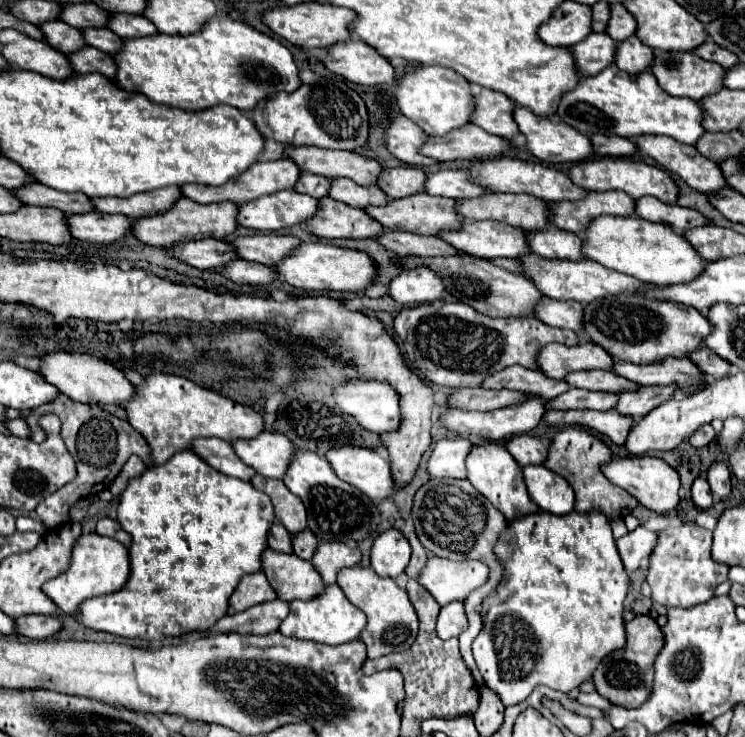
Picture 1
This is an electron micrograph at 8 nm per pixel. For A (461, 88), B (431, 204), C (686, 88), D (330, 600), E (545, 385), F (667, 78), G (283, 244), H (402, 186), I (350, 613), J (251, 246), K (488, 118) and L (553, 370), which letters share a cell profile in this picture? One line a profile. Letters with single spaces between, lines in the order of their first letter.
A
B
C F
D I
E
G J
H
K
L

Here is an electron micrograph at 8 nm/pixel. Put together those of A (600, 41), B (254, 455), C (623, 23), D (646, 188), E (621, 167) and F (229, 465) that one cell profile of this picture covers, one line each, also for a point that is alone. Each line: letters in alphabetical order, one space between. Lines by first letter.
A
B
C
D E
F

